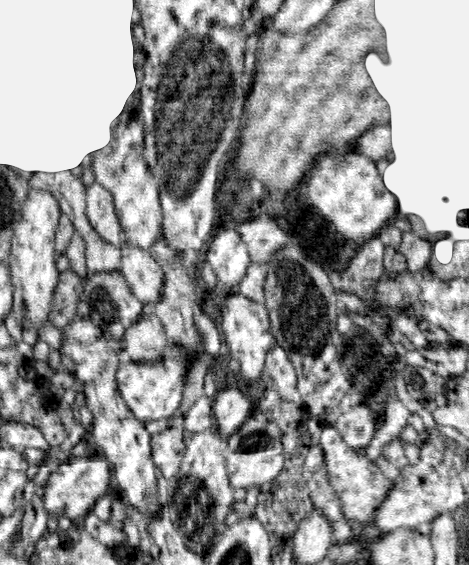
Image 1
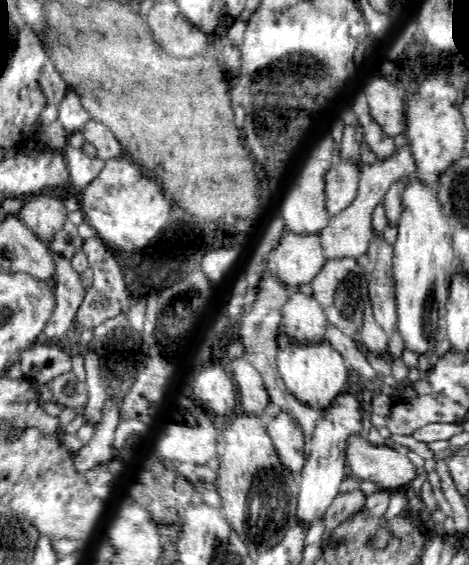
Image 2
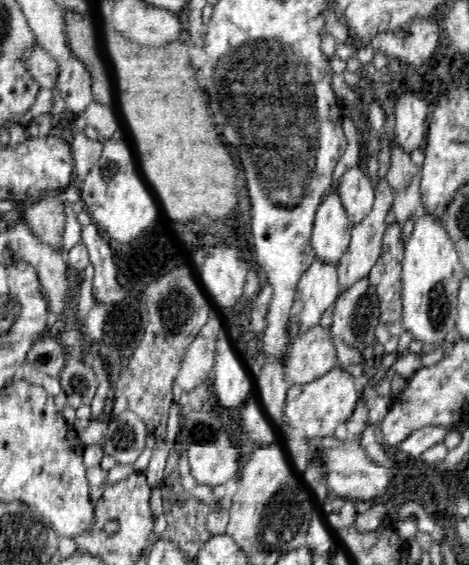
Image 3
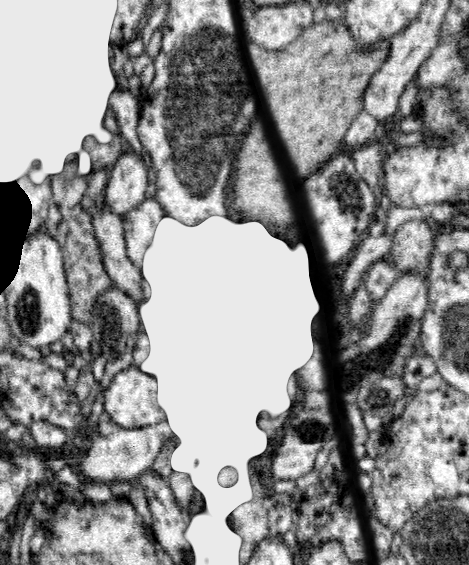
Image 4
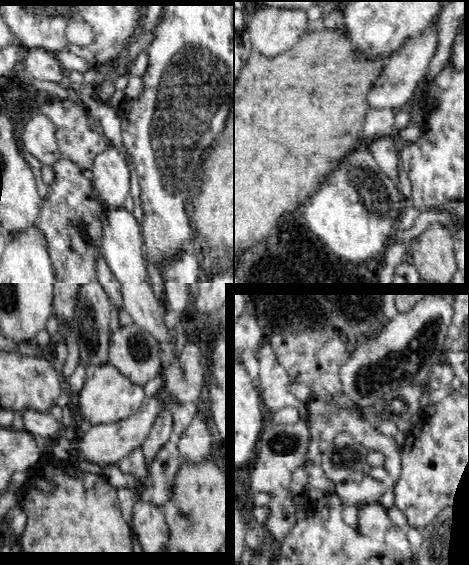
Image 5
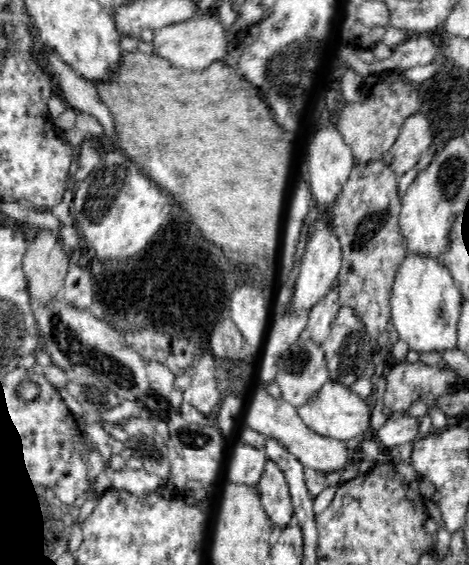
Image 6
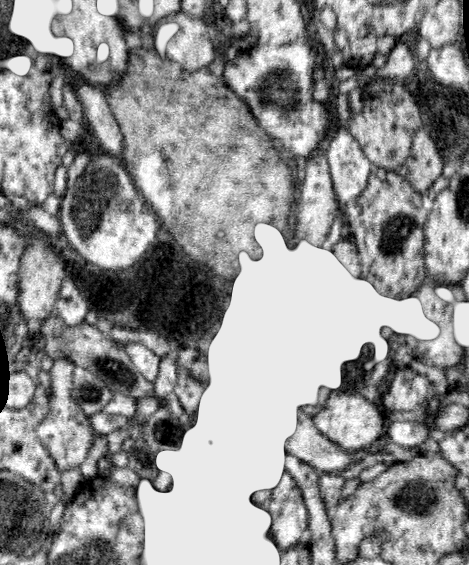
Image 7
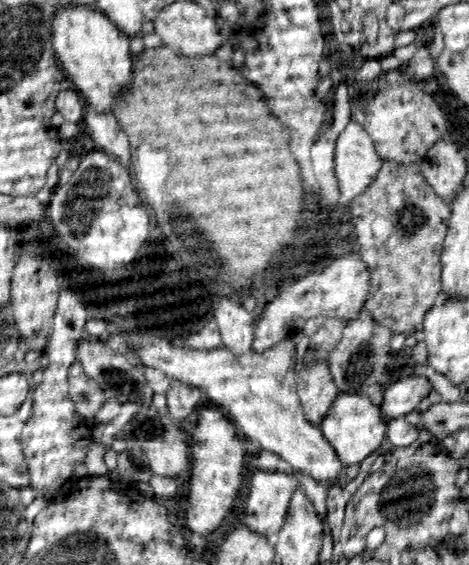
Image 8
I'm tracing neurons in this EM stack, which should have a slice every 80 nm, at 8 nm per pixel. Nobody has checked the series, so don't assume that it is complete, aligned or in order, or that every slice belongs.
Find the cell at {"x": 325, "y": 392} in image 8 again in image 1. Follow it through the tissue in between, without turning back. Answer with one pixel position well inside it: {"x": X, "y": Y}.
{"x": 144, "y": 343}

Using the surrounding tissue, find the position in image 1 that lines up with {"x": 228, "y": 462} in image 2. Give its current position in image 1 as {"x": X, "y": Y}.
{"x": 225, "y": 480}

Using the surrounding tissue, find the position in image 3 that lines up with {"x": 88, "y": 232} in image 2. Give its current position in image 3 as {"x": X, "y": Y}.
{"x": 91, "y": 221}

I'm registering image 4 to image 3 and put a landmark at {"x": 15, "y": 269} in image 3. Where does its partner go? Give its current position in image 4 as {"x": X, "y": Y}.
{"x": 448, "y": 281}

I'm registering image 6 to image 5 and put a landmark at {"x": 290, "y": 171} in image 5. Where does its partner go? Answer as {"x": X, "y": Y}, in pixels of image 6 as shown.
{"x": 177, "y": 166}

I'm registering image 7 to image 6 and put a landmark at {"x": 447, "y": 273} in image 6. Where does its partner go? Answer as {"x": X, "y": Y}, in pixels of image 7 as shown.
{"x": 462, "y": 284}

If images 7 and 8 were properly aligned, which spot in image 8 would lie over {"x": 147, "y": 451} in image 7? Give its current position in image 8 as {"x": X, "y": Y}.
{"x": 132, "y": 449}

